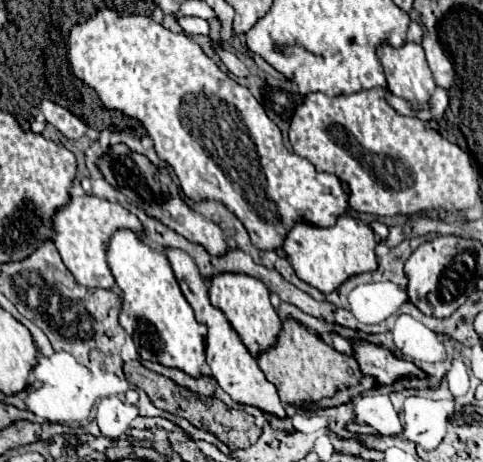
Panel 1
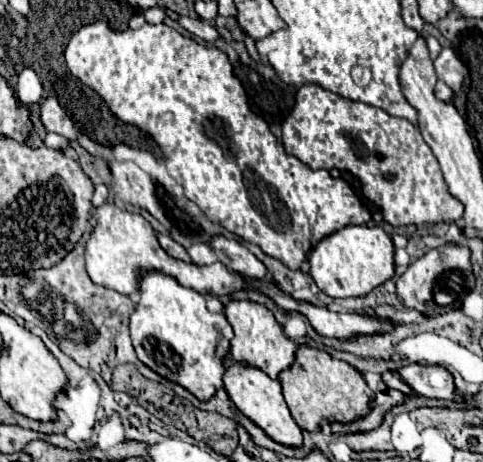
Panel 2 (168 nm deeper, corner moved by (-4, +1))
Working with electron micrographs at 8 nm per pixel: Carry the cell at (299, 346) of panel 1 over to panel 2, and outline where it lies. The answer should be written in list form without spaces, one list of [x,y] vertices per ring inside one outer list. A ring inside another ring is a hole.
[[[299,344],[295,350],[295,362],[279,374],[283,386],[285,402],[295,418],[295,422],[305,430],[319,430],[321,420],[341,420],[349,422],[367,414],[373,390],[365,384],[359,370],[343,360],[329,356],[325,350],[311,348],[309,344]]]

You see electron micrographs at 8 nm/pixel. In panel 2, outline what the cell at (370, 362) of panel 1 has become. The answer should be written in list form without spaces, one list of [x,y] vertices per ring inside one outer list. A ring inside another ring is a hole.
[[[407,364],[397,370],[399,378],[413,388],[413,392],[429,396],[429,398],[455,398],[463,400],[455,390],[453,376],[443,366],[421,366],[421,364]]]

